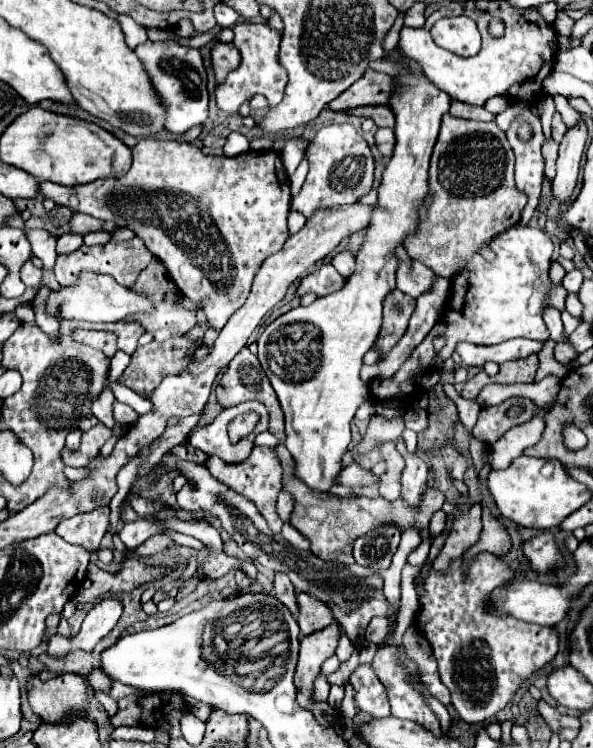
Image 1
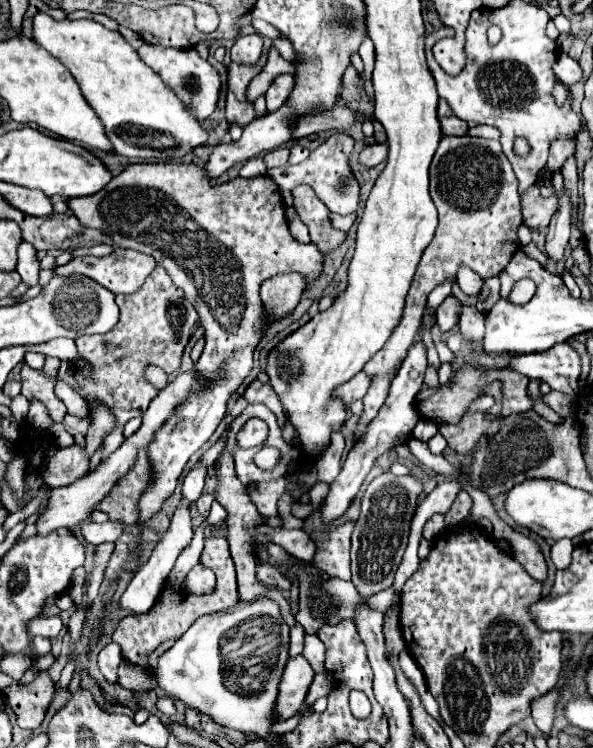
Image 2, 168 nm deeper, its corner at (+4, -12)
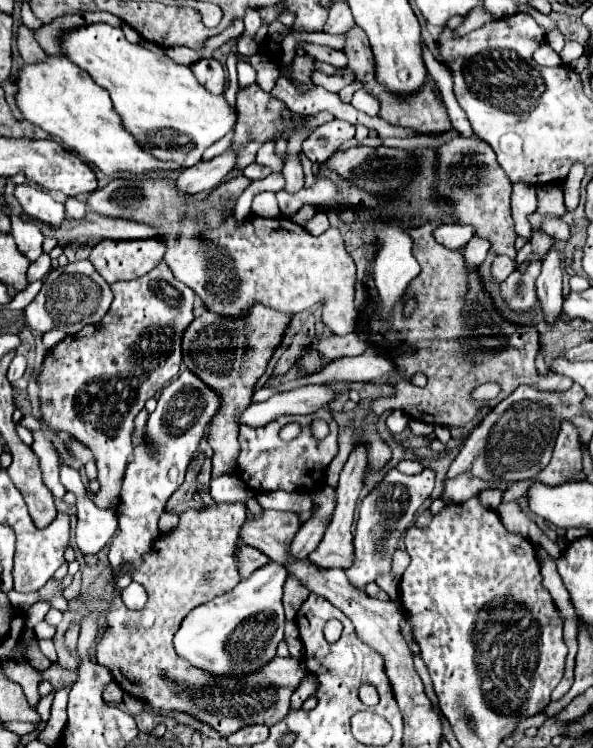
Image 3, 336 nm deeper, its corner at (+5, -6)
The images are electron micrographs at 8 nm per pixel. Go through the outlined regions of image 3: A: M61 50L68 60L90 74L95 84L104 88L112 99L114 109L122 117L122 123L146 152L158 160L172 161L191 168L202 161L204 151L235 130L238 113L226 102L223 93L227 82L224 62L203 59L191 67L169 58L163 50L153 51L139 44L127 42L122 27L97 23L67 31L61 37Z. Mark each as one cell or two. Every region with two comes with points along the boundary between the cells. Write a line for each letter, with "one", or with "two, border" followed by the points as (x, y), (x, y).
A: two, border (191, 67), (195, 77), (210, 92), (222, 94)

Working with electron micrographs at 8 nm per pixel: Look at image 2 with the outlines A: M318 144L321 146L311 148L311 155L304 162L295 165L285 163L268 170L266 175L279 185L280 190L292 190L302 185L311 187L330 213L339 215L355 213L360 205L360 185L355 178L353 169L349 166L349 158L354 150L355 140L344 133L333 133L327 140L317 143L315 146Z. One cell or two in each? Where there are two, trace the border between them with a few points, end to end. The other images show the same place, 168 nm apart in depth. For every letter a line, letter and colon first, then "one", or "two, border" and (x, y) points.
A: one

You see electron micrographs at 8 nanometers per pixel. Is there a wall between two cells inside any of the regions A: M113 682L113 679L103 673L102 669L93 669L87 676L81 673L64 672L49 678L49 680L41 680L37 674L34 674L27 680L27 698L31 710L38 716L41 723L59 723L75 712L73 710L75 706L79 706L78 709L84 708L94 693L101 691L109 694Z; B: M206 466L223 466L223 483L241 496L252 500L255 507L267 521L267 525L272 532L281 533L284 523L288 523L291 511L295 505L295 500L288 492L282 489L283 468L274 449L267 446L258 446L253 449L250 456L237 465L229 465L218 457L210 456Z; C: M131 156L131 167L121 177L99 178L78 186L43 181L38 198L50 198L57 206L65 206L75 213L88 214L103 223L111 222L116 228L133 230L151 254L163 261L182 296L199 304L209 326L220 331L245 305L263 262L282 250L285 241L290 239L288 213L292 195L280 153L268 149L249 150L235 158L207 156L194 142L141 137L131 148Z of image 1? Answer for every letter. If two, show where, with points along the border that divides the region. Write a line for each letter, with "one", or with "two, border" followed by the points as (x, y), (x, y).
A: one
B: two, border (281, 488), (276, 497), (275, 511), (284, 522)
C: one

